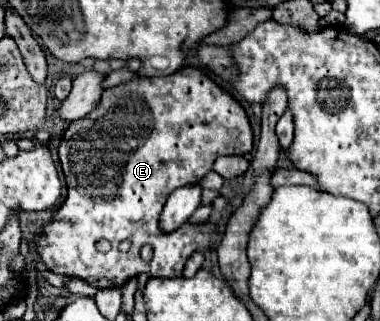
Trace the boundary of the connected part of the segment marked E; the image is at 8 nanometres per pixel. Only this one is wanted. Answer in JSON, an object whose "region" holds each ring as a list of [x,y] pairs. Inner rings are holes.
{"region":[[[182,67],[178,69],[176,73],[172,75],[166,75],[166,77],[138,77],[138,79],[132,79],[128,83],[122,83],[122,85],[116,85],[116,87],[110,87],[110,89],[104,89],[102,93],[102,99],[100,99],[100,105],[90,111],[90,115],[78,119],[78,121],[72,121],[68,125],[68,129],[64,131],[62,135],[62,141],[60,141],[60,147],[58,147],[58,155],[60,155],[60,163],[62,163],[62,171],[64,171],[64,179],[66,179],[66,187],[68,187],[68,195],[66,195],[66,201],[60,205],[60,209],[52,215],[52,221],[42,229],[40,235],[34,237],[34,245],[36,245],[36,251],[40,253],[44,265],[52,271],[52,273],[58,273],[58,275],[66,275],[66,277],[78,277],[78,279],[84,279],[88,281],[90,285],[94,285],[96,289],[112,289],[112,287],[122,287],[130,277],[134,275],[140,275],[140,273],[148,273],[148,263],[144,263],[140,259],[140,249],[144,245],[152,245],[154,249],[154,273],[150,273],[152,277],[178,277],[182,275],[182,267],[186,263],[186,259],[196,253],[196,251],[204,251],[208,245],[212,245],[218,237],[218,233],[214,231],[214,227],[210,225],[192,225],[192,223],[184,223],[180,229],[176,229],[174,233],[170,235],[164,235],[160,233],[160,227],[158,227],[158,217],[162,213],[162,207],[168,199],[168,195],[182,187],[182,185],[190,185],[190,183],[200,183],[200,179],[212,171],[212,165],[216,161],[216,157],[220,155],[244,155],[244,153],[250,153],[252,147],[254,147],[254,135],[252,135],[252,127],[250,127],[250,121],[248,121],[248,115],[244,111],[244,107],[230,95],[226,93],[222,87],[218,87],[202,69],[196,69],[196,67]],[[100,239],[106,239],[110,241],[110,251],[108,253],[100,253],[96,249],[96,243]]]}

